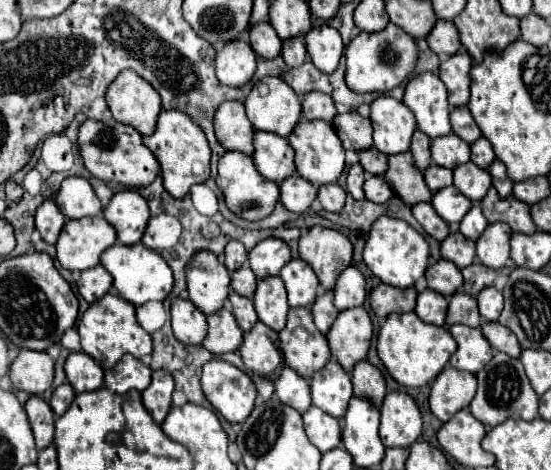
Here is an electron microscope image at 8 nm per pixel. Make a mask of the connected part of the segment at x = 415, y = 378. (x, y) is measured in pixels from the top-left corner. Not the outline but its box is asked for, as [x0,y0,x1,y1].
[376,313,456,387]

